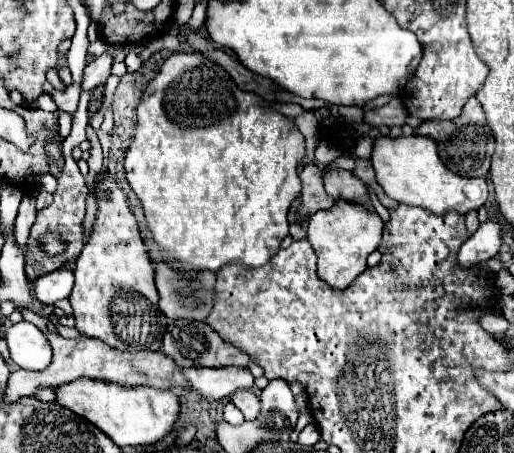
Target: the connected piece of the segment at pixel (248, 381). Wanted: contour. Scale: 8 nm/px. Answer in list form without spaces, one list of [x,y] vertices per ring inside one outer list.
[[[230,365],[230,367],[192,367],[184,369],[184,375],[192,383],[192,389],[204,395],[206,399],[224,399],[238,389],[250,389],[254,385],[254,377],[246,367]]]

